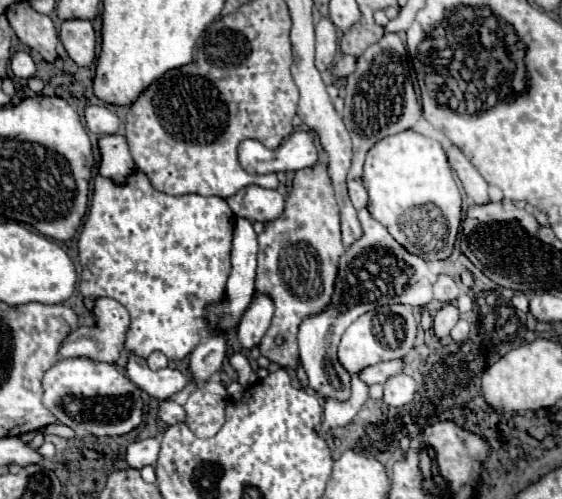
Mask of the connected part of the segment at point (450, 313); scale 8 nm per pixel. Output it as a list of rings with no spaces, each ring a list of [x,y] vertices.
[[[444,303],[442,309],[434,315],[434,333],[436,337],[446,337],[450,333],[450,329],[456,325],[456,321],[460,319],[460,311],[454,303]]]

